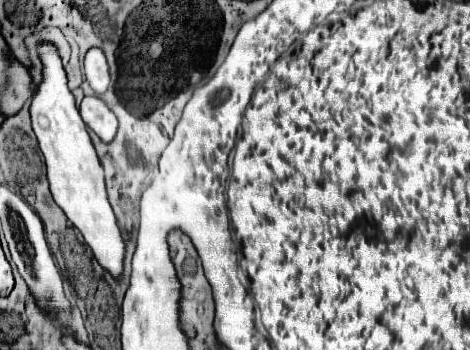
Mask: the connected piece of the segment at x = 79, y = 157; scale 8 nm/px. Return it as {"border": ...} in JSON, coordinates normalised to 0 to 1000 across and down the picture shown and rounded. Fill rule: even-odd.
{"border":[[[87,117],[79,129],[79,157],[91,180],[91,226],[79,237],[66,277],[66,351],[83,403],[83,426],[96,449],[100,511],[117,580],[138,603],[147,631],[177,666],[177,683],[198,711],[206,746],[240,786],[253,791],[262,774],[262,723],[266,694],[240,614],[240,597],[228,574],[219,477],[206,454],[202,420],[185,380],[185,363],[164,317],[160,277],[143,249],[143,214],[126,163],[121,134],[109,117]]]}

